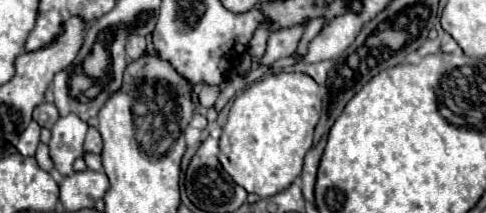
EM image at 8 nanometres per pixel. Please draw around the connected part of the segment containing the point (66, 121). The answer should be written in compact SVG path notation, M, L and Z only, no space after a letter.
M69 113L65 117L59 117L53 125L51 141L49 141L49 153L55 161L55 169L61 175L73 173L73 161L77 157L83 157L83 141L87 135L89 125L81 121L75 113Z

